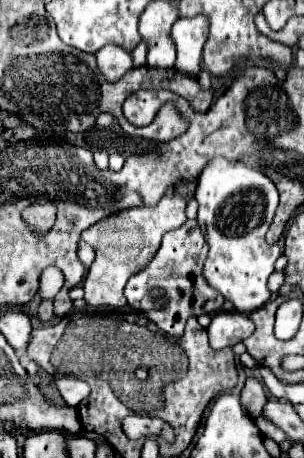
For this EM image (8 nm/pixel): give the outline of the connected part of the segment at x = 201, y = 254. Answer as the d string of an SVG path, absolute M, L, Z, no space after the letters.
M188 220L178 230L166 232L156 258L144 270L132 276L124 288L124 296L130 308L142 312L168 338L178 340L184 334L184 326L190 316L214 314L224 304L224 298L214 288L210 288L202 276L206 256L208 256L208 242L200 232L196 220Z

